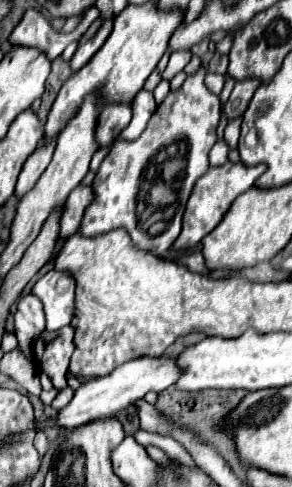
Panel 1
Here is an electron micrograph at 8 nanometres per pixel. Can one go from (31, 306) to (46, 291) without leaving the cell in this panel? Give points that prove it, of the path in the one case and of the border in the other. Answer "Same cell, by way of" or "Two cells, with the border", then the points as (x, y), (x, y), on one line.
Two cells, with the border (33, 293), (36, 296), (38, 296), (38, 298), (42, 301), (43, 304), (45, 312), (45, 329)

